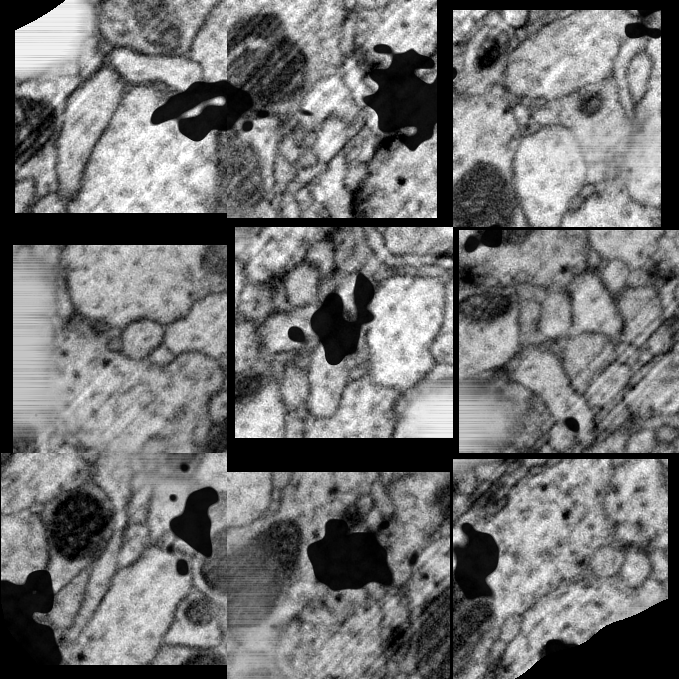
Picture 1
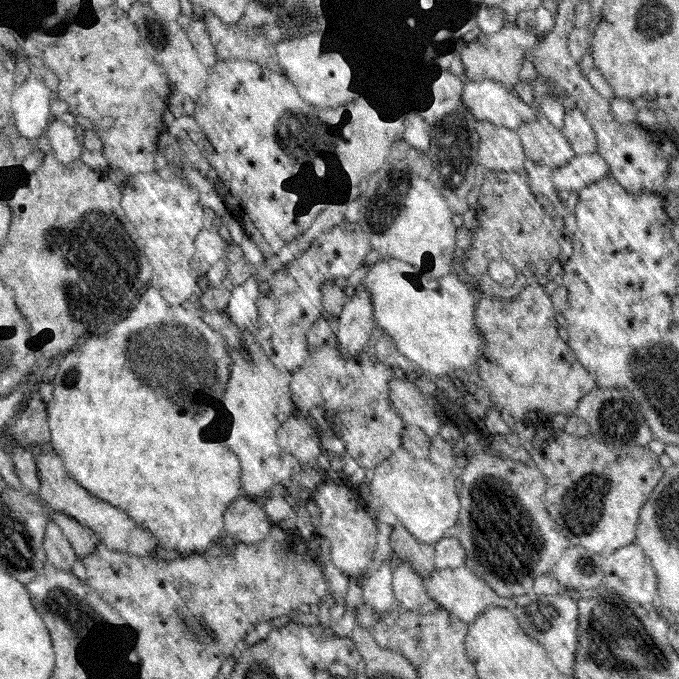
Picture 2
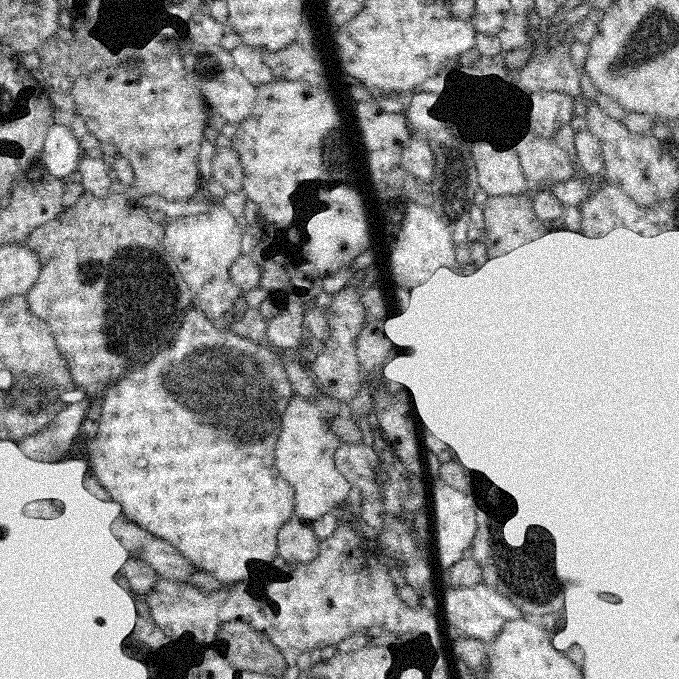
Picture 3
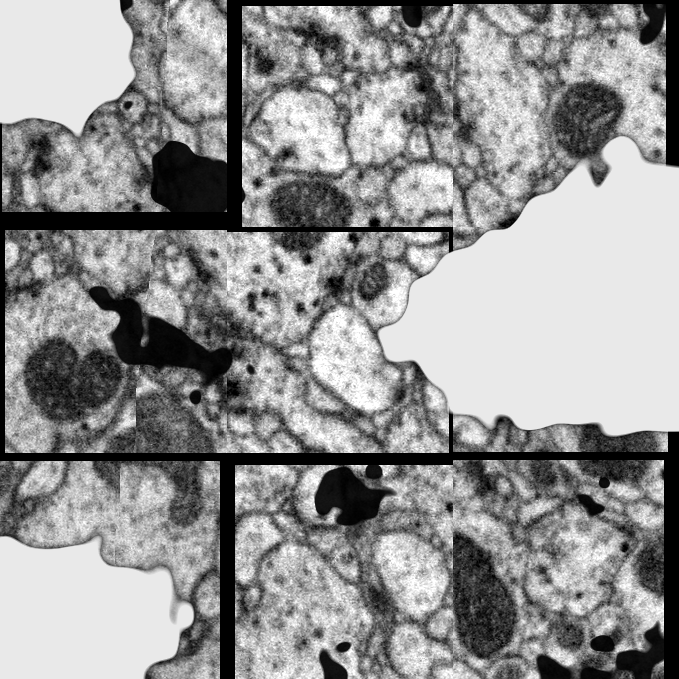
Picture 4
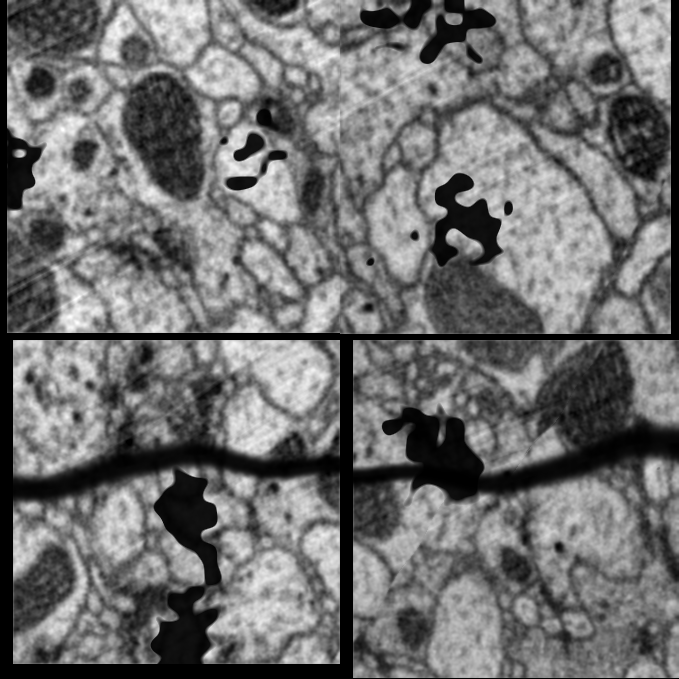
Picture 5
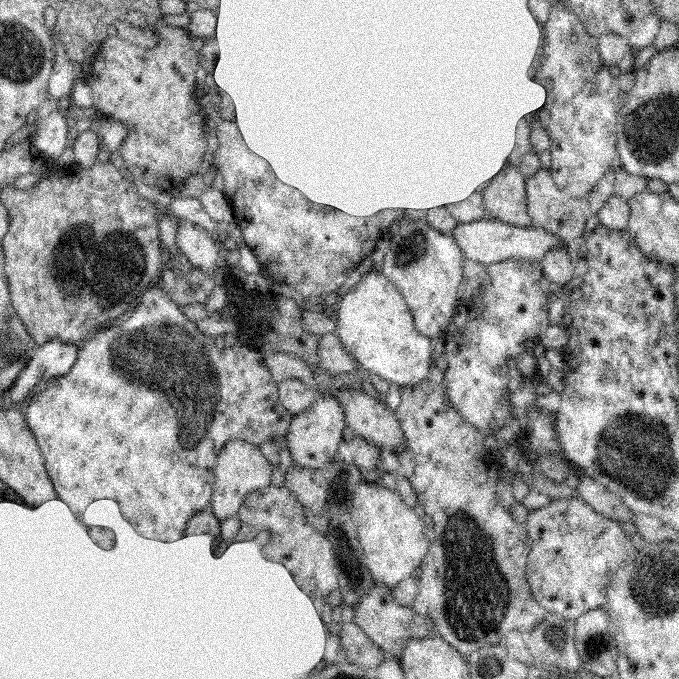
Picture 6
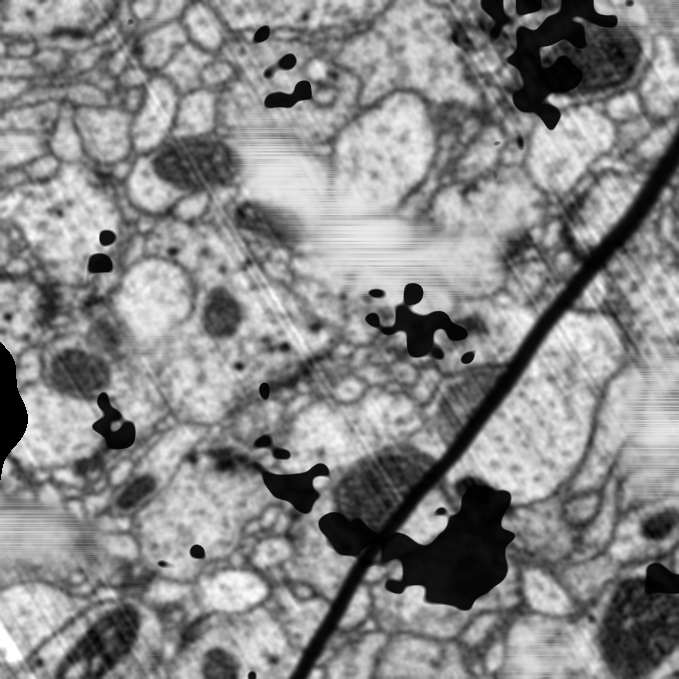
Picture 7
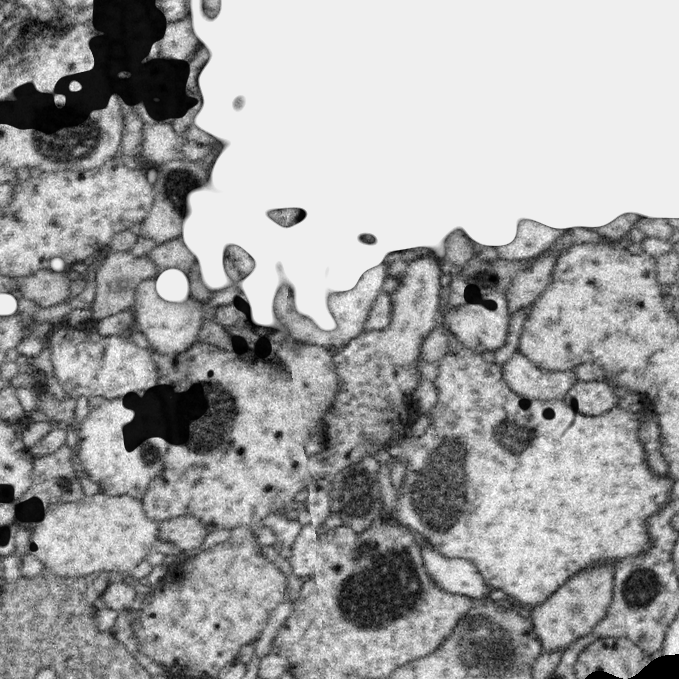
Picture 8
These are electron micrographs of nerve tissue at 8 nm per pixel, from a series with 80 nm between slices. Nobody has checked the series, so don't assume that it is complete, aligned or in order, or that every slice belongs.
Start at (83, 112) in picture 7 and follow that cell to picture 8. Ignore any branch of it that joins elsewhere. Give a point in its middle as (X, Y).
(117, 274)

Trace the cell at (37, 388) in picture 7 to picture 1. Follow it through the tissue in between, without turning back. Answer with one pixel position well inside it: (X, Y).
(558, 59)

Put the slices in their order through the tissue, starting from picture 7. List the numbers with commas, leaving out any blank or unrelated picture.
7, 2, 3, 5, 1, 6, 4, 8

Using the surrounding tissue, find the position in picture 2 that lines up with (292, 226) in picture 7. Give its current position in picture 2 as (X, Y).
(383, 221)

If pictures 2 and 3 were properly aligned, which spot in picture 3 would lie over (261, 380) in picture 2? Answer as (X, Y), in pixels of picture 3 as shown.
(317, 403)

